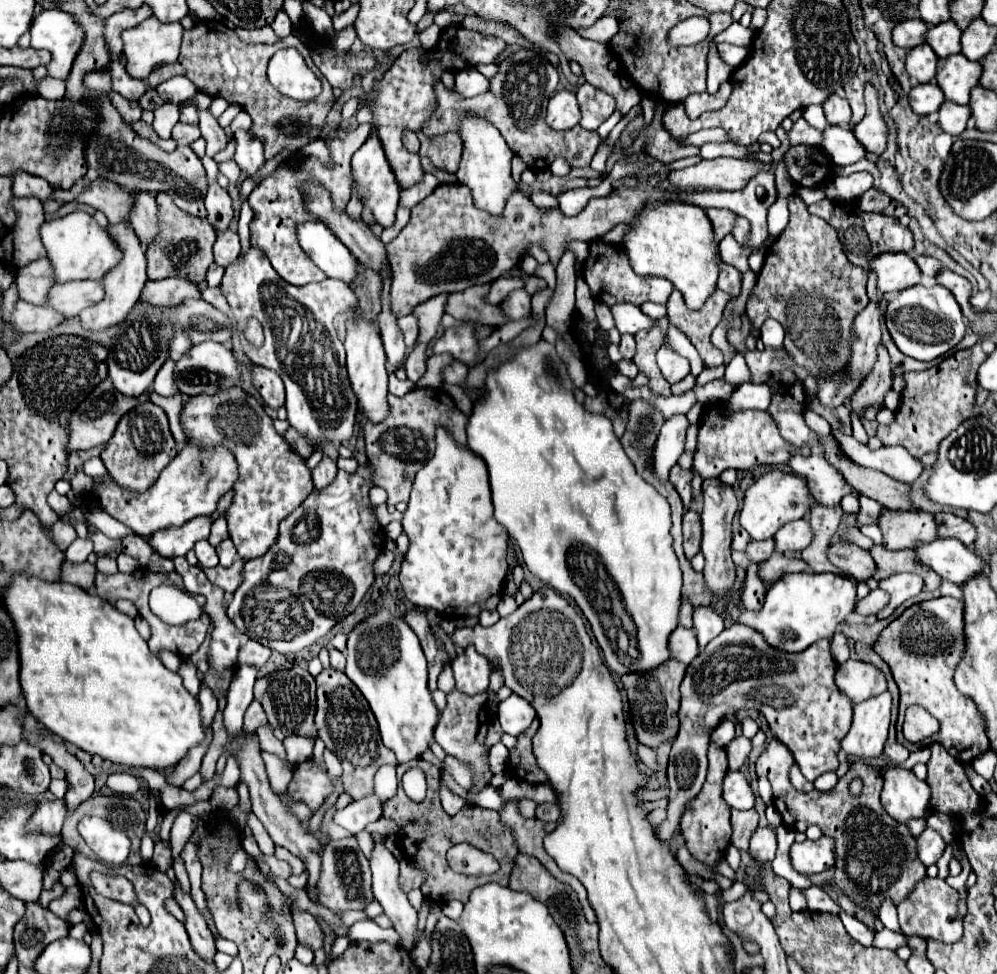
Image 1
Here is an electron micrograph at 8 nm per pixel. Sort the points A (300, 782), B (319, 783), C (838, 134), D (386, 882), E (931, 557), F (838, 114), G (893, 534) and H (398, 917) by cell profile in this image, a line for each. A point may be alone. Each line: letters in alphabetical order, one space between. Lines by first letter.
A B
C
D H
E
F
G

